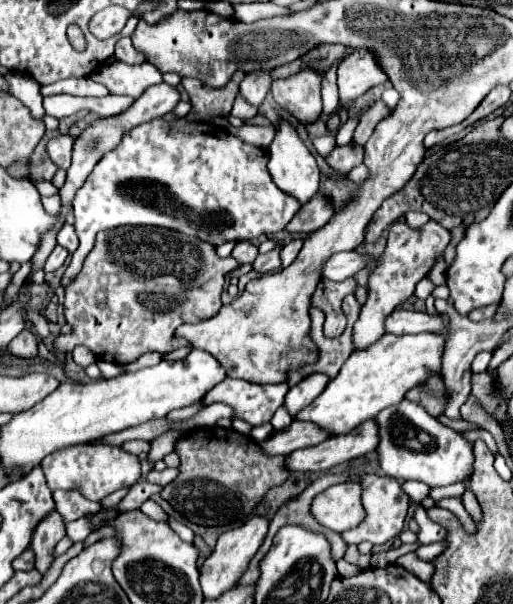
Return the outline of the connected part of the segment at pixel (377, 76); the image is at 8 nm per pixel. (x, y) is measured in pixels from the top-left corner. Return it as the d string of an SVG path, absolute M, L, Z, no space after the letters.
M365 49L353 51L337 67L337 85L339 85L339 105L347 107L349 101L361 97L367 89L385 83L385 73L373 61L373 53Z

